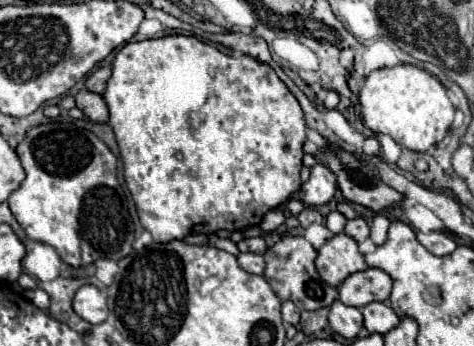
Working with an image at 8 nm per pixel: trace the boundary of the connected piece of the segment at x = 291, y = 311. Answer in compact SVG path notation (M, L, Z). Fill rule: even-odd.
M285 300L285 302L283 302L283 306L281 306L283 322L297 326L297 324L299 324L299 314L301 314L301 310L299 310L291 300Z

